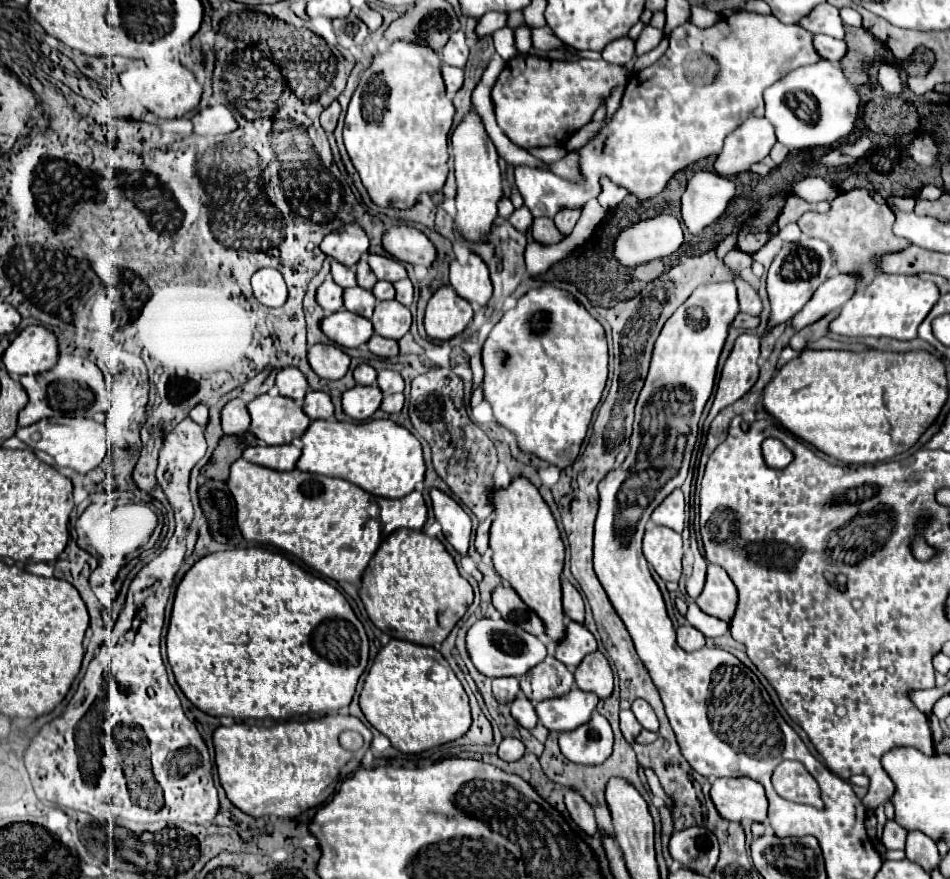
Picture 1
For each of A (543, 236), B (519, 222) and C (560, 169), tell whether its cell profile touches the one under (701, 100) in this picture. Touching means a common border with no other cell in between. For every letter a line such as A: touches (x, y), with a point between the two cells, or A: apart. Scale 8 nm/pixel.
A: touches (544, 217)
B: touches (529, 210)
C: touches (568, 178)

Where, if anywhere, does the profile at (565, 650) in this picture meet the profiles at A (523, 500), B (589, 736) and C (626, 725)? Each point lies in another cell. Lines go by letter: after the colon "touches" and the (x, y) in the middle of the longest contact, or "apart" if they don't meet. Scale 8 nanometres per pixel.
A: touches (565, 633)
B: apart
C: apart

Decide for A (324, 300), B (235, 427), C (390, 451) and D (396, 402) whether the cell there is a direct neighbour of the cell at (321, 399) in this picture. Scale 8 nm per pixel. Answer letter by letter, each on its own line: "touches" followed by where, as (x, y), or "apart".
A: apart
B: apart
C: touches (322, 419)
D: apart

